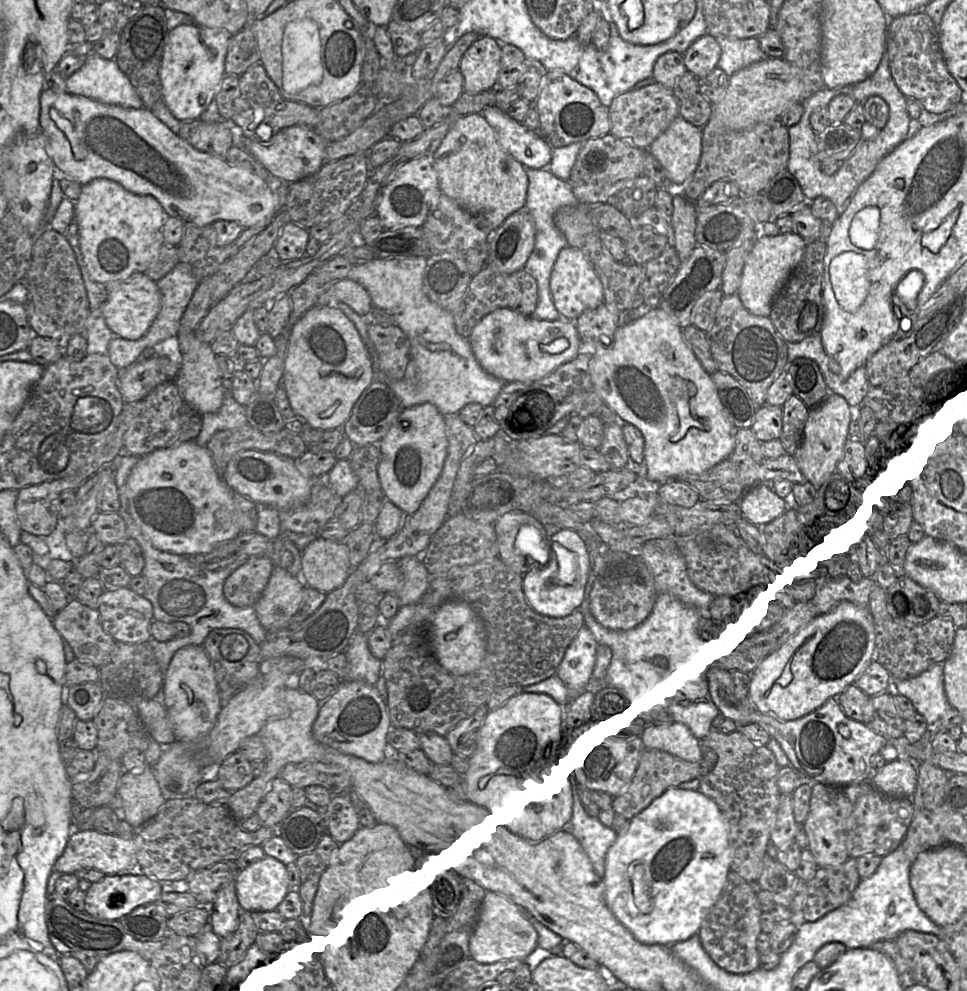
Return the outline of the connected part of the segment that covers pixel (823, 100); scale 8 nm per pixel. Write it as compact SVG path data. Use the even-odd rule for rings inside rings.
M886 41L886 51L884 52L881 61L878 65L878 68L873 75L871 75L870 77L859 83L854 84L853 86L844 86L837 89L829 89L825 87L822 90L812 94L811 96L809 96L803 102L800 103L802 103L804 108L804 112L801 119L796 125L788 127L790 146L789 146L789 160L788 160L787 170L797 178L801 186L802 192L806 198L806 201L813 201L814 199L820 196L828 198L836 206L839 215L847 207L850 198L852 197L858 186L862 184L867 178L870 177L870 175L874 172L878 163L886 155L888 155L894 148L896 148L899 144L901 144L906 138L913 136L918 131L918 129L921 128L921 125L918 123L918 121L913 120L909 116L907 111L906 97L899 90L892 77L889 64L889 55L887 52L887 41ZM839 94L849 94L854 98L856 102L861 102L861 103L863 103L870 96L874 95L880 96L888 104L889 119L886 125L882 129L876 129L866 121L862 129L860 130L863 139L859 142L854 152L843 162L843 165L836 174L826 175L821 171L821 161L818 159L817 133L813 130L811 126L810 116L816 109L828 106L831 100Z

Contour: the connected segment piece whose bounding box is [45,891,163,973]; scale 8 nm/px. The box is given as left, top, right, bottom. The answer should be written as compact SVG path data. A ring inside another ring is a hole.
M56 891L46 897L45 919L49 939L58 955L78 959L89 973L104 957L125 950L136 952L150 961L163 945L163 939L152 942L136 940L125 931L120 920L95 918L86 912L75 910Z

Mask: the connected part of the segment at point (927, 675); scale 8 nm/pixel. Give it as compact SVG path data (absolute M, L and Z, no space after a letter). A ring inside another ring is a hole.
M935 664L911 679L891 678L888 692L907 697L916 712L924 717L927 725L932 725L951 708L945 695L943 671L943 664Z

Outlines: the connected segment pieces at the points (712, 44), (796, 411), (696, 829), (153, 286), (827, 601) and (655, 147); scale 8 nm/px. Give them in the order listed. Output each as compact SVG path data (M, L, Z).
M705 34L693 42L683 55L686 70L698 79L709 75L721 56L721 48L716 39Z
M790 396L782 406L782 431L779 440L786 454L794 456L803 436L810 409L796 397Z
M671 787L652 801L647 808L634 816L630 820L629 828L626 833L618 836L615 842L608 849L605 859L605 873L603 877L604 899L612 914L631 932L637 941L643 944L661 944L671 946L676 942L687 940L689 937L698 933L704 919L721 894L726 883L727 875L730 871L731 861L732 851L726 836L723 822L716 810L715 804L700 791Z
M136 272L126 279L104 284L106 300L100 310L107 326L122 339L138 340L143 337L161 309L161 293L157 283L145 273Z
M821 564L819 566L819 572L815 578L815 592L811 598L811 604L816 609L816 616L830 612L840 602L849 601L862 608L869 608L869 595L877 584L874 578L862 577L859 582L853 582L847 577L847 575L838 577L827 577L821 575Z
M680 115L648 147L677 186L689 182L701 157L702 129L684 120Z

